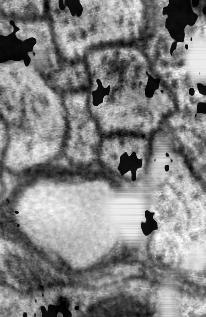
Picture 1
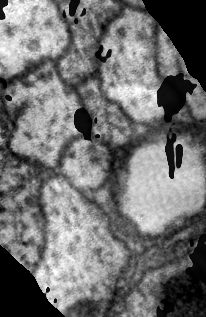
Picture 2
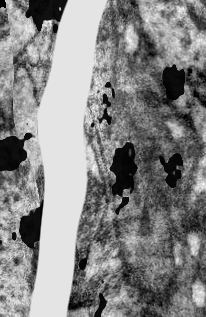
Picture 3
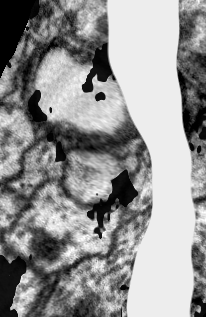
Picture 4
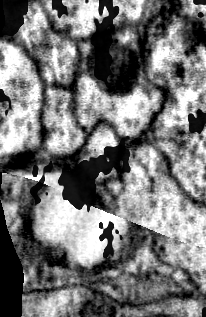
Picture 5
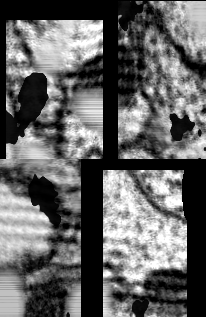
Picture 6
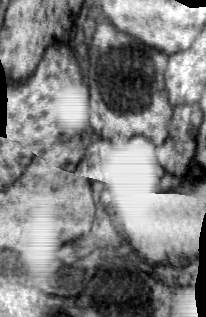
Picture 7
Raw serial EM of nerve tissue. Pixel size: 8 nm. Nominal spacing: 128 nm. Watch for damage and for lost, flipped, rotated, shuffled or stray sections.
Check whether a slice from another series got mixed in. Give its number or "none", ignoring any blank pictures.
3

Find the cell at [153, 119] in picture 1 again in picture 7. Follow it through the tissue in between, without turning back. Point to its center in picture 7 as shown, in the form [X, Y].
[126, 97]

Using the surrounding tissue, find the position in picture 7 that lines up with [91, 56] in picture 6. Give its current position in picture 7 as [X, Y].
[136, 37]

